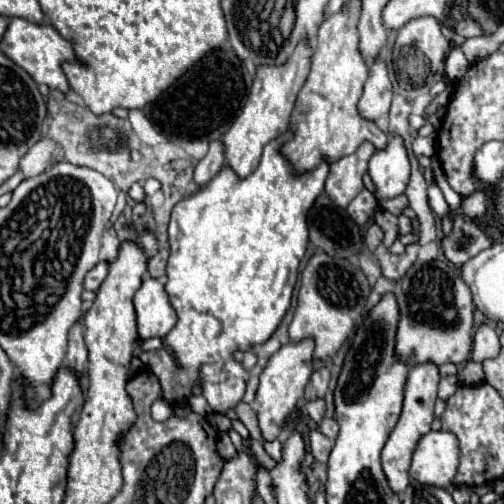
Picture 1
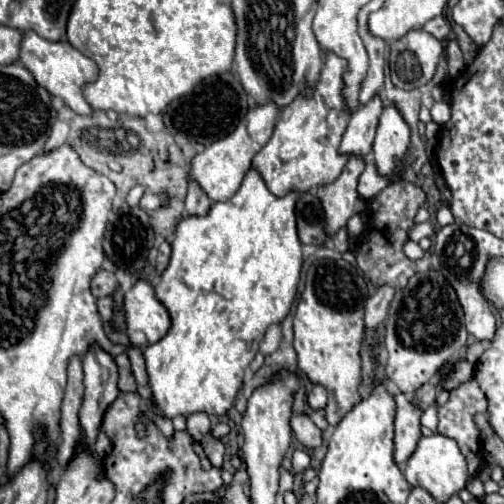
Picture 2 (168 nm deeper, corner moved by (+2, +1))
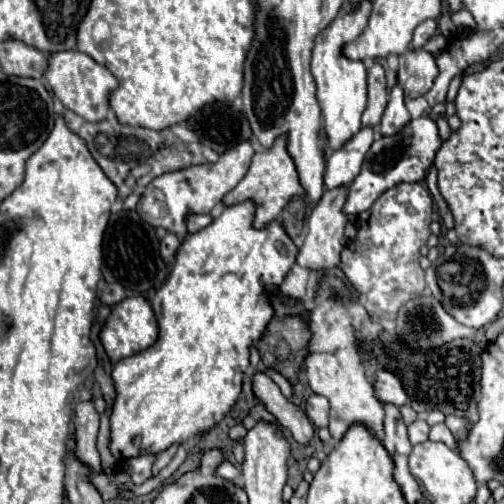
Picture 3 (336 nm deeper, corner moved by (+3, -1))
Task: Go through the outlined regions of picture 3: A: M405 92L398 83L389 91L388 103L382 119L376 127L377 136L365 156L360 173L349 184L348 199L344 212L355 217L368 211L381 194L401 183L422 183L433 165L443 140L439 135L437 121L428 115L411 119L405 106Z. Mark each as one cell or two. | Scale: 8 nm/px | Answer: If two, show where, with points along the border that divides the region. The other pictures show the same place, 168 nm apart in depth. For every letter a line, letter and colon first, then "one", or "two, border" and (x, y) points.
A: two, border (411, 119), (392, 135), (378, 135)

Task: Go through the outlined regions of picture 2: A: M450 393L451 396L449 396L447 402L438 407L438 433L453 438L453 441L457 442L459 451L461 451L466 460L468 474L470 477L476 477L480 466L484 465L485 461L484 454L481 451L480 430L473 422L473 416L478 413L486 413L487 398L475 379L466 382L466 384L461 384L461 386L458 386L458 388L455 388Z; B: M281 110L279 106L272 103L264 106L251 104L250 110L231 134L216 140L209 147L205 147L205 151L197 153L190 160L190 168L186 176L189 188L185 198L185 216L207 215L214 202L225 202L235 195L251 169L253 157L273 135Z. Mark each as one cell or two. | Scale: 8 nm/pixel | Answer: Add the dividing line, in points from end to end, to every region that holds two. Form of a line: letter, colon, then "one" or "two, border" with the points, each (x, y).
A: one
B: two, border (189, 181), (192, 180), (213, 203)

